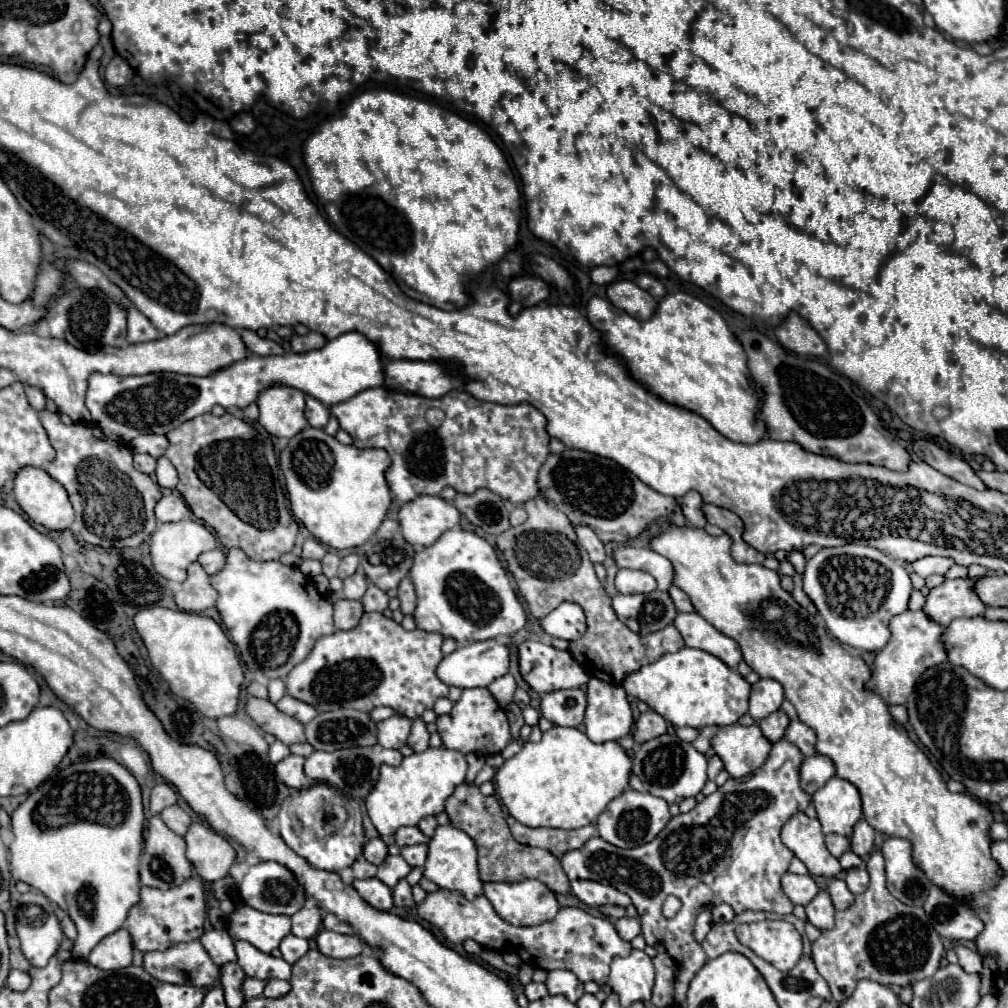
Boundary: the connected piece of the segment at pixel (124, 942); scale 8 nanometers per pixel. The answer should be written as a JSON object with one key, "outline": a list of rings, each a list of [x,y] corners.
{"outline":[[[119,929],[113,935],[107,935],[87,957],[99,969],[121,969],[131,965],[133,943],[127,929]]]}

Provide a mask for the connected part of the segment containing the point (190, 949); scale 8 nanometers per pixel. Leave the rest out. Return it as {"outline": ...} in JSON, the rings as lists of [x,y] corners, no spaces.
{"outline":[[[199,941],[179,943],[165,951],[145,953],[143,967],[157,981],[207,989],[219,979],[219,967]]]}

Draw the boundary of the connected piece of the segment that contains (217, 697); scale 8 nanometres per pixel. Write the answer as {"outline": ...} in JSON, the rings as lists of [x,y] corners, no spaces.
{"outline":[[[157,605],[135,613],[133,625],[147,649],[149,661],[177,697],[193,703],[201,715],[211,719],[237,711],[243,669],[235,645],[225,637],[219,623],[199,613],[173,611]]]}

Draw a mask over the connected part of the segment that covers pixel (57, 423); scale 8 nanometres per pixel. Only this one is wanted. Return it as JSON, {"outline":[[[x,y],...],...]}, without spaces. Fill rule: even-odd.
{"outline":[[[43,409],[39,419],[57,453],[55,459],[45,465],[45,471],[69,493],[75,509],[73,531],[77,531],[87,543],[103,549],[137,547],[149,539],[157,527],[153,507],[163,493],[157,481],[133,467],[129,445],[121,443],[119,449],[119,441],[105,437],[103,431],[91,423],[65,425],[59,415],[49,409]]]}

